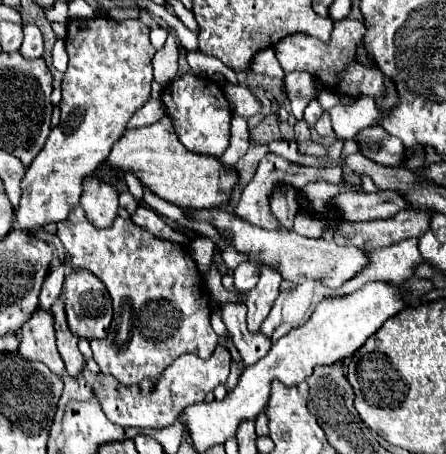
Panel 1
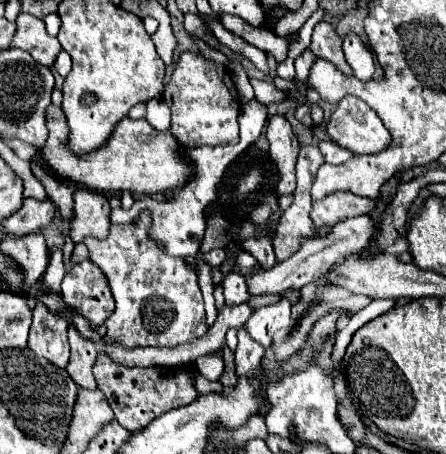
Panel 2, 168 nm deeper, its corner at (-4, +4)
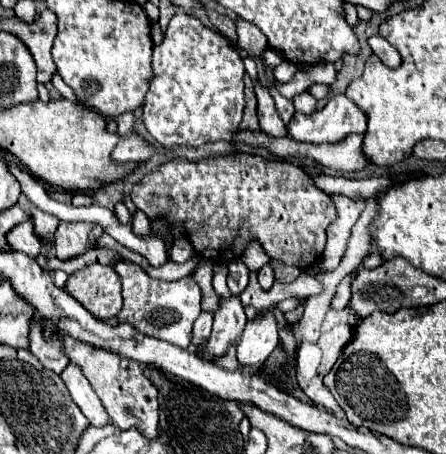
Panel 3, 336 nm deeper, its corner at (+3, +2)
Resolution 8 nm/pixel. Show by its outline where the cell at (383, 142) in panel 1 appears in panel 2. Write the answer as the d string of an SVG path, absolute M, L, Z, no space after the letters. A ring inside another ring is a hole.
M344 96L322 128L334 144L354 154L378 154L392 140L376 112L356 96Z

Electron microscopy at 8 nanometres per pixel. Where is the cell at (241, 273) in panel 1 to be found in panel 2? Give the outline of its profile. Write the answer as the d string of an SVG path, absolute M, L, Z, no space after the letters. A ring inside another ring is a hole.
M228 274L222 282L224 288L224 298L228 306L238 306L242 302L248 302L248 286L244 282L242 274Z

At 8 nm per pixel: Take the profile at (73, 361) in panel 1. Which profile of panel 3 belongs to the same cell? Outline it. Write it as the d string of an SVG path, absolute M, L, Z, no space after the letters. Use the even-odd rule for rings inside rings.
M69 362L67 368L61 372L61 378L63 378L71 398L75 400L75 404L81 408L81 412L89 418L89 422L93 426L103 426L103 424L109 422L109 416L107 416L105 408L101 406L97 394L93 392L91 384L83 376L81 368L77 368L77 364Z

